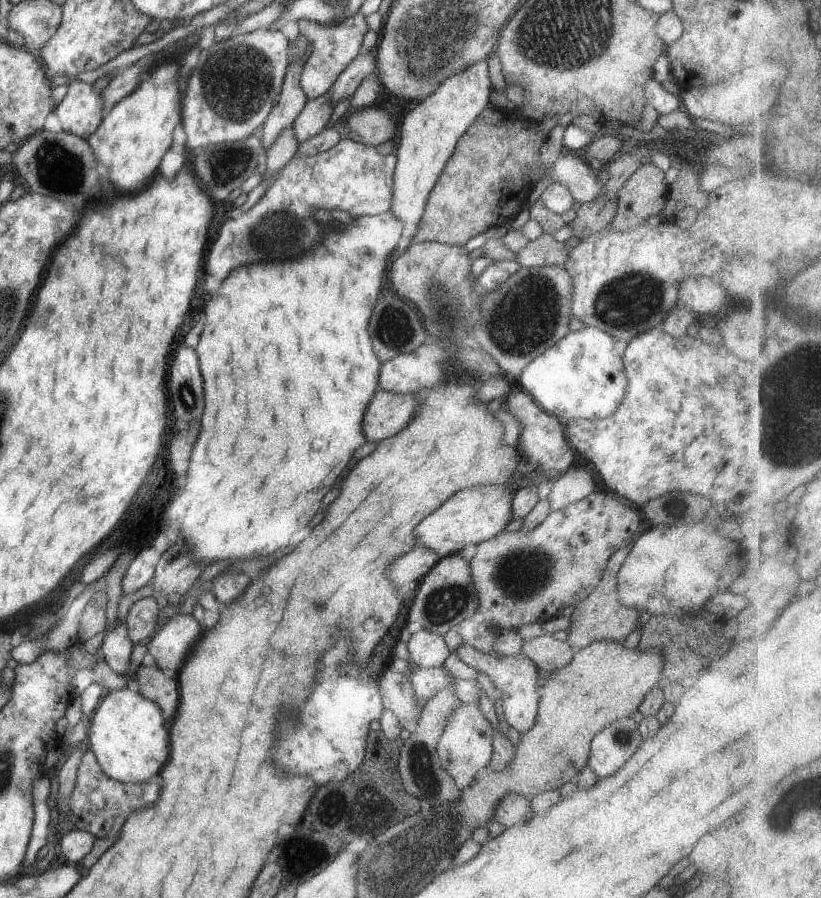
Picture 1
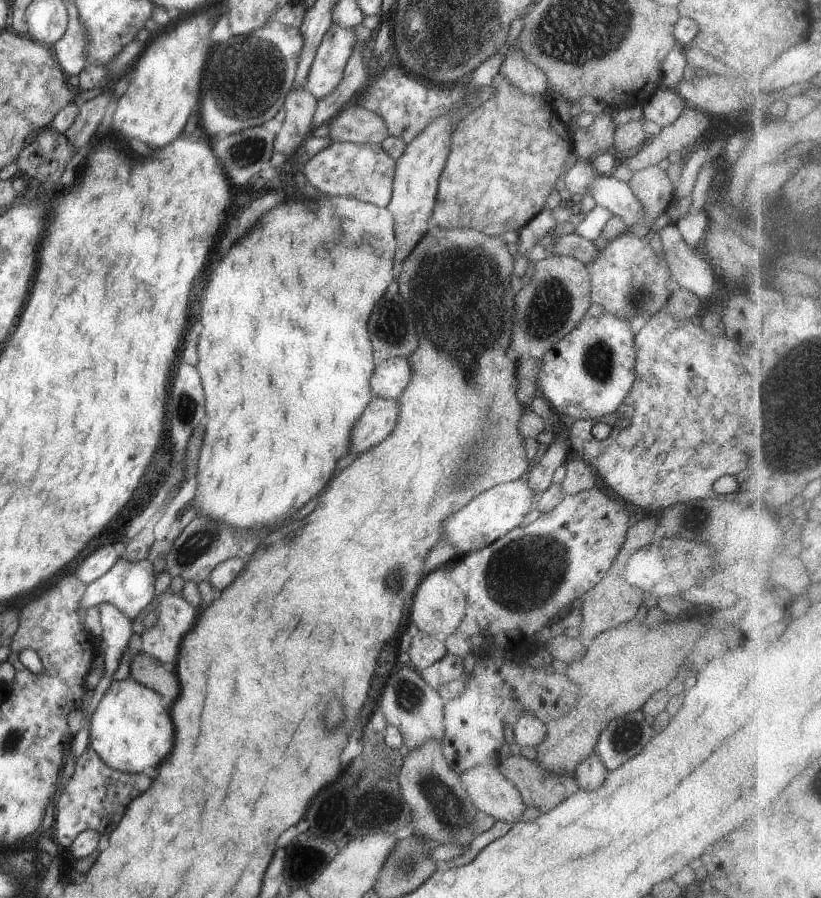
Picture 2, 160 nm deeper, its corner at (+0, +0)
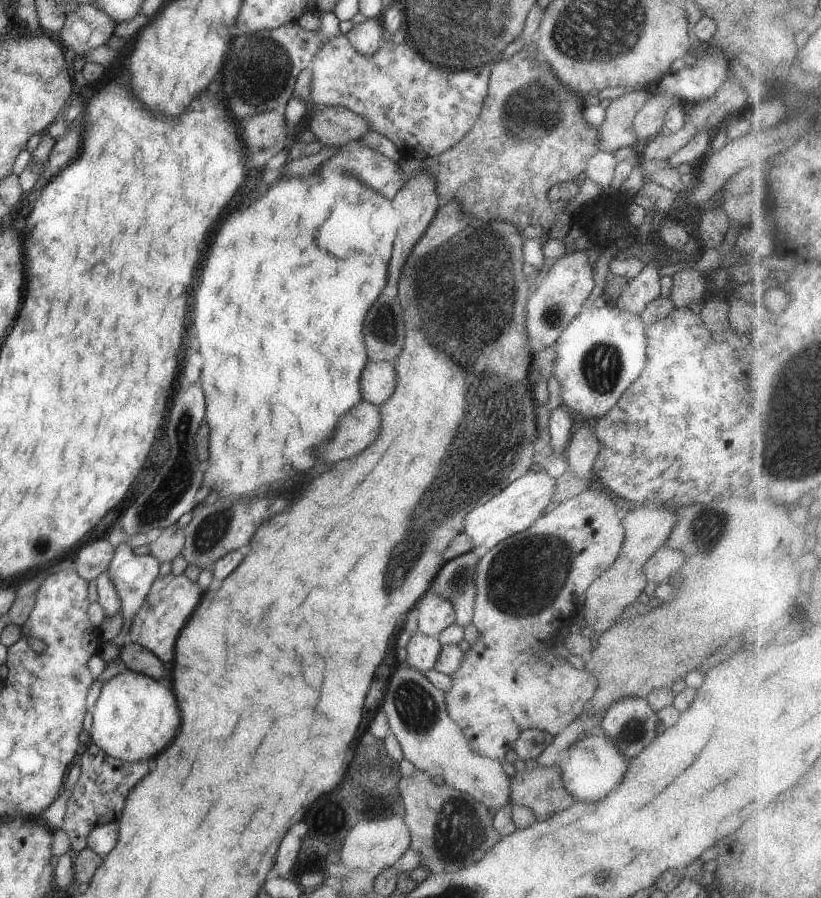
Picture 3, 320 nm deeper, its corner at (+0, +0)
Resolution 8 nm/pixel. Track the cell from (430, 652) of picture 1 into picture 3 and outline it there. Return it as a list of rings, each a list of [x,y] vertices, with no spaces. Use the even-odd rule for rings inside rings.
[[[416,632],[406,646],[405,664],[425,673],[436,664],[442,647],[436,636],[431,637]]]

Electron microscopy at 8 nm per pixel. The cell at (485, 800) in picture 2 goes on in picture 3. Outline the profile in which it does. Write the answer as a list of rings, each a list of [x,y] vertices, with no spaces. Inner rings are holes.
[[[402,663],[396,672],[392,672],[390,683],[384,695],[382,710],[387,714],[389,731],[398,739],[406,759],[410,760],[418,771],[427,772],[431,777],[442,776],[445,784],[454,790],[466,792],[483,805],[499,810],[511,800],[511,780],[504,773],[502,764],[482,756],[473,749],[462,729],[452,720],[445,705],[445,692],[436,688],[419,670]]]

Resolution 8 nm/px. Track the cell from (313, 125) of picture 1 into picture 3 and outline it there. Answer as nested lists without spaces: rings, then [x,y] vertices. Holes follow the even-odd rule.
[[[379,17],[367,18],[355,24],[345,35],[363,55],[373,55],[384,46],[387,37],[383,20]]]

